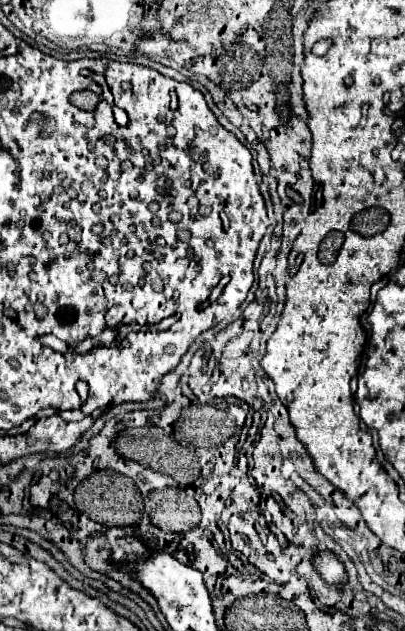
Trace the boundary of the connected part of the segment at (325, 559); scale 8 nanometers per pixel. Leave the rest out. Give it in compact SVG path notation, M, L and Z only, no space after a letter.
M316 550L314 556L314 566L320 572L320 576L330 582L330 584L340 584L346 580L346 572L344 572L344 564L332 554L332 552L320 552Z

